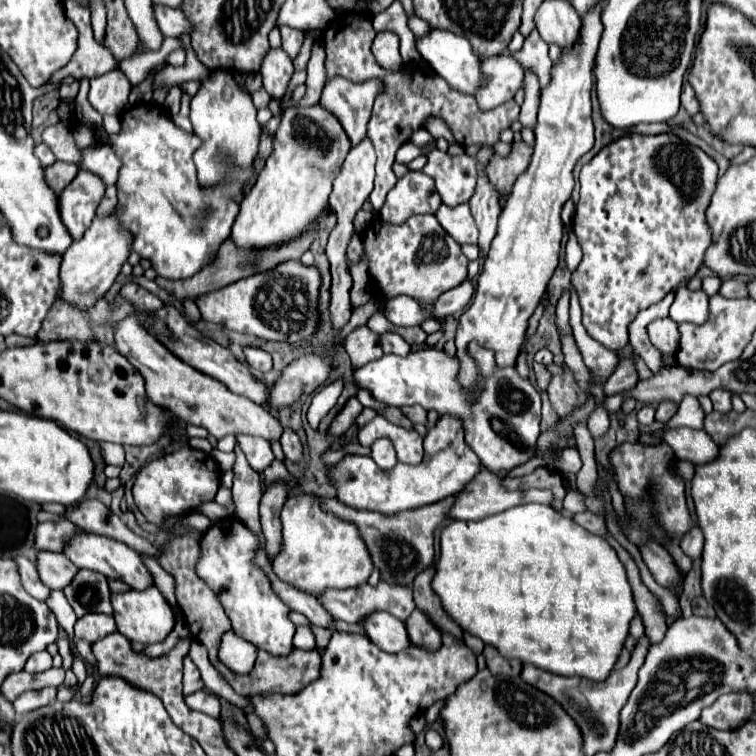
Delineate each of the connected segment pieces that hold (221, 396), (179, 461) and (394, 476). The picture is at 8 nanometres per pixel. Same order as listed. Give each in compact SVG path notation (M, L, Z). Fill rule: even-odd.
M126 316L118 320L116 326L118 326L114 328L116 348L134 364L134 368L138 368L138 372L142 372L146 380L146 394L150 396L150 400L154 400L154 404L170 408L178 418L182 418L188 424L198 424L208 428L208 432L218 440L224 438L226 434L238 434L238 432L264 436L266 440L280 438L282 426L266 408L252 404L252 400L246 400L246 396L238 396L230 392L222 382L198 372L196 368L176 358L150 332L146 334L146 330L138 324L134 316Z
M184 444L178 452L166 454L148 462L136 476L132 486L134 502L147 521L157 526L168 516L186 514L190 506L198 506L200 502L214 500L214 494L220 486L220 468L216 460L202 452Z
M440 416L436 426L424 438L424 460L418 466L398 464L390 472L382 472L370 456L346 454L328 470L328 482L336 488L336 498L356 510L380 512L394 516L402 510L434 504L446 496L458 494L478 472L482 464L464 440L462 422L454 416Z

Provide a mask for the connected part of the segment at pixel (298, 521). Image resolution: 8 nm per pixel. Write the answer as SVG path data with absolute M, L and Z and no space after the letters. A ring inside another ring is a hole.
M300 492L290 496L284 502L280 520L282 548L272 562L280 580L314 596L322 594L326 588L354 588L368 582L374 566L358 526L322 510L316 494Z

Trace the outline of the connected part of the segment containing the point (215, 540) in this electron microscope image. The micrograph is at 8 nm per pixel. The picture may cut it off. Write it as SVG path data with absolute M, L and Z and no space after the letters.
M236 518L212 524L200 540L202 560L198 560L198 574L202 574L202 580L206 580L206 584L222 600L232 628L238 634L272 656L288 656L294 650L292 638L296 634L296 626L288 618L290 610L274 594L270 582L266 582L266 576L252 564L256 544L256 536Z

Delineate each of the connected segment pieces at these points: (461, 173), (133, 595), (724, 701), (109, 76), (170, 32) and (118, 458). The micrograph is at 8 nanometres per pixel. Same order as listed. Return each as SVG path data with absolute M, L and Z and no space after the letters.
M434 148L428 154L428 164L422 168L422 172L436 182L436 190L444 204L458 206L468 202L474 192L474 168L474 158L468 154L450 156L448 152Z
M156 586L148 588L146 592L130 590L126 594L114 594L114 620L116 620L118 632L124 634L130 642L136 642L136 644L164 642L176 626L174 610Z
M732 692L720 696L710 708L704 708L700 722L710 728L736 730L742 722L750 720L754 714L754 694L752 692Z
M114 68L102 76L90 78L90 104L100 114L122 114L124 108L128 108L128 94L130 94L130 82L126 80L124 72Z
M156 6L156 16L158 16L158 26L162 28L164 36L182 36L182 34L192 34L194 24L174 8L166 6Z
M100 444L102 446L102 456L106 464L116 464L122 466L124 464L124 448L118 444Z

